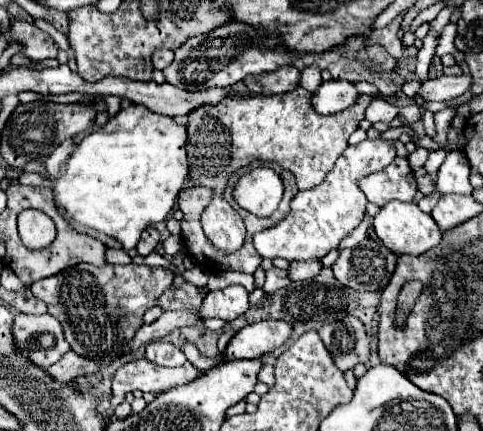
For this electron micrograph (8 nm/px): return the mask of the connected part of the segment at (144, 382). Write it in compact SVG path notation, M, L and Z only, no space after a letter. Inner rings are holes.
M140 358L132 360L124 366L118 368L118 372L112 378L112 399L113 407L124 402L128 392L166 392L174 386L188 384L190 380L198 378L200 370L194 368L190 362L186 362L180 368L164 368L164 366L154 366L150 360Z

